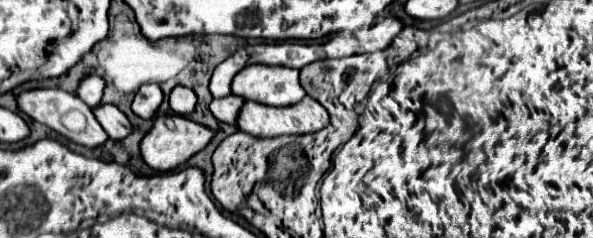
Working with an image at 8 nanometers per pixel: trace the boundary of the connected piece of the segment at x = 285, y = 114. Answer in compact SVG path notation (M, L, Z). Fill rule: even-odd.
M309 95L295 105L289 105L289 107L273 107L273 105L263 105L263 103L257 103L257 101L245 101L245 105L241 107L239 117L237 117L237 127L241 127L241 131L255 135L255 137L315 133L315 131L321 131L327 125L329 125L327 109L317 99L313 99Z

